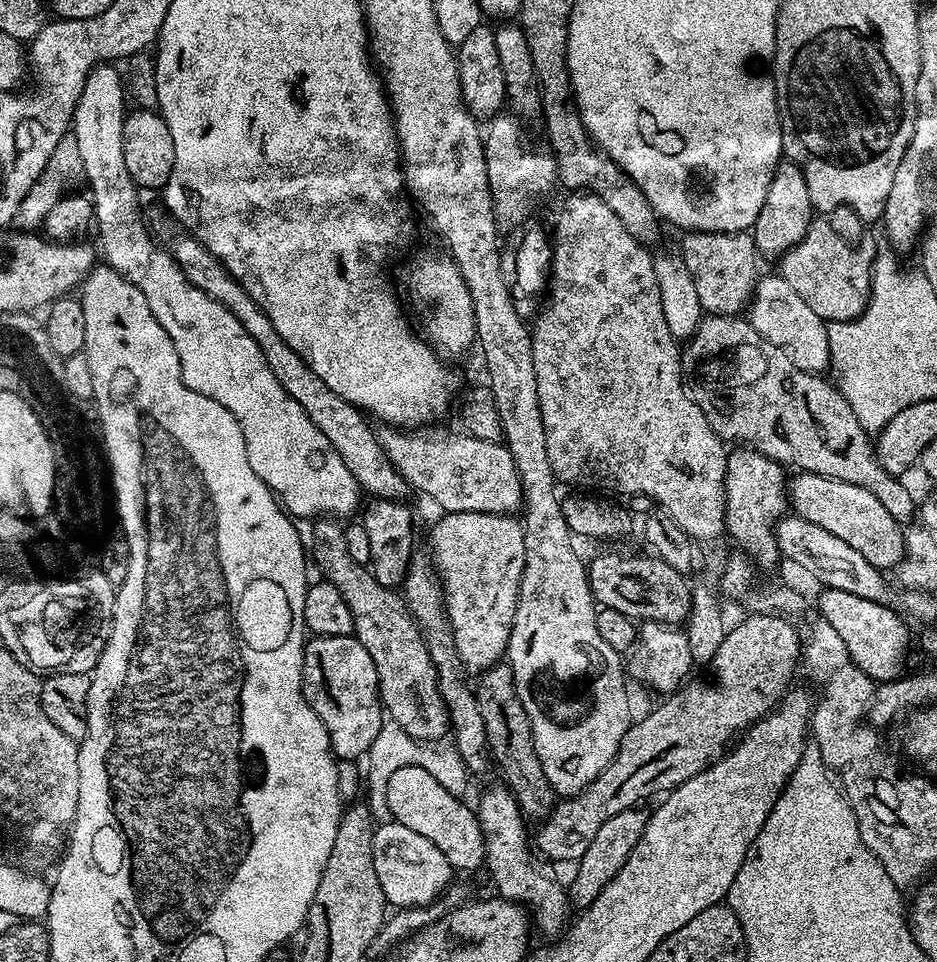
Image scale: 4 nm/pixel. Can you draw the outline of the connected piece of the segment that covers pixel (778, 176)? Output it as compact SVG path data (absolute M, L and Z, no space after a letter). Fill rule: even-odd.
M781 159L772 171L770 186L766 190L766 198L762 202L762 210L758 210L758 218L750 229L756 251L761 257L779 258L793 248L812 225L814 209L810 202L810 190L806 190L806 178L794 161Z

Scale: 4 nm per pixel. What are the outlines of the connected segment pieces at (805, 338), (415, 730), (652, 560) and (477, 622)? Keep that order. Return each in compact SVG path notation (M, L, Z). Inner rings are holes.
M761 275L752 290L750 312L751 308L750 319L754 330L758 330L758 334L781 348L790 358L790 362L794 362L794 366L817 374L823 373L829 367L828 324L818 314L814 314L814 310L810 310L810 306L806 306L802 298L798 298L790 282L786 282L783 276Z
M316 518L312 524L312 544L310 540L310 560L321 572L327 583L333 584L342 594L346 606L352 615L352 632L356 640L362 642L366 654L376 667L376 684L380 687L380 702L387 719L400 727L414 741L437 741L449 735L448 707L440 693L440 682L436 679L436 667L428 653L428 642L420 630L419 624L412 619L408 605L393 589L382 586L365 565L350 558L350 549L346 547L345 525L336 518Z
M604 552L587 565L588 585L597 605L620 611L636 622L653 620L659 624L680 626L688 619L692 591L685 573L670 566L655 554L648 556L619 556Z
M449 512L441 515L431 527L430 563L442 581L452 644L461 665L479 674L501 663L508 651L526 562L524 525L512 514Z

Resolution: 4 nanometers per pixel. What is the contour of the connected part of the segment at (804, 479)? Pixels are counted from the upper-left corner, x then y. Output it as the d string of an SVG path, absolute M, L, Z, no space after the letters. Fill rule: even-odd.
M797 471L795 475L786 488L786 496L795 515L814 522L814 526L822 526L822 530L830 530L830 534L842 538L846 546L854 546L866 562L878 569L891 569L903 557L904 532L901 525L886 511L886 506L870 494L870 490L813 472Z

